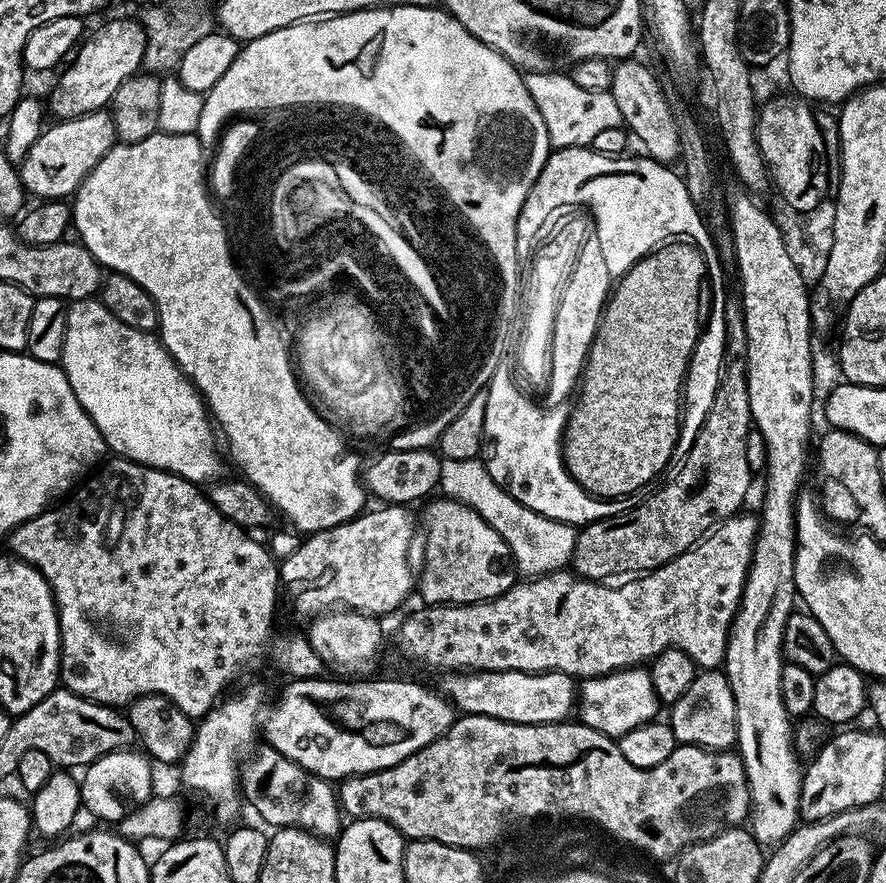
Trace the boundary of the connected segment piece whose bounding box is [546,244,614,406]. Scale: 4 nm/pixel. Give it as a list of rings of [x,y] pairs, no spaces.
[[[588,244],[588,248],[584,248],[584,256],[580,256],[580,268],[576,268],[576,276],[572,276],[572,284],[568,284],[568,296],[564,296],[564,304],[560,304],[560,320],[556,320],[556,360],[552,360],[552,385],[546,390],[546,396],[552,399],[549,401],[553,405],[563,405],[563,400],[568,395],[571,397],[577,387],[588,348],[596,336],[596,327],[600,325],[600,313],[608,303],[613,284],[614,277],[606,268],[602,246]]]

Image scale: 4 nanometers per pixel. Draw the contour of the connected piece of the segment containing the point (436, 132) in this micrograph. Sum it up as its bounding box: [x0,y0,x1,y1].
[195,6,553,288]

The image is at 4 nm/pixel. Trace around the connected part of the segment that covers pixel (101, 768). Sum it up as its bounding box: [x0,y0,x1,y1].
[79,750,154,822]

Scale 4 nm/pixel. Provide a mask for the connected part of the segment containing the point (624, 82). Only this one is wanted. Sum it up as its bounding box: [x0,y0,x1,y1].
[612,58,681,165]

